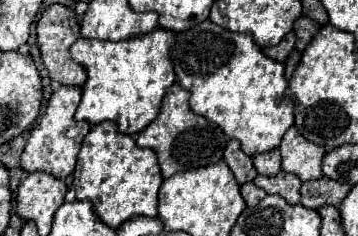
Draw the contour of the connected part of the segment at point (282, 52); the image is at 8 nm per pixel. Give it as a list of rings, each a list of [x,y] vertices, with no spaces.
[[[291,31],[291,33],[287,33],[287,37],[285,39],[281,39],[281,43],[279,45],[275,45],[275,47],[265,47],[263,49],[263,53],[265,55],[269,55],[271,59],[275,59],[275,61],[285,61],[287,57],[289,57],[289,53],[291,53],[291,49],[295,47],[295,33]]]

